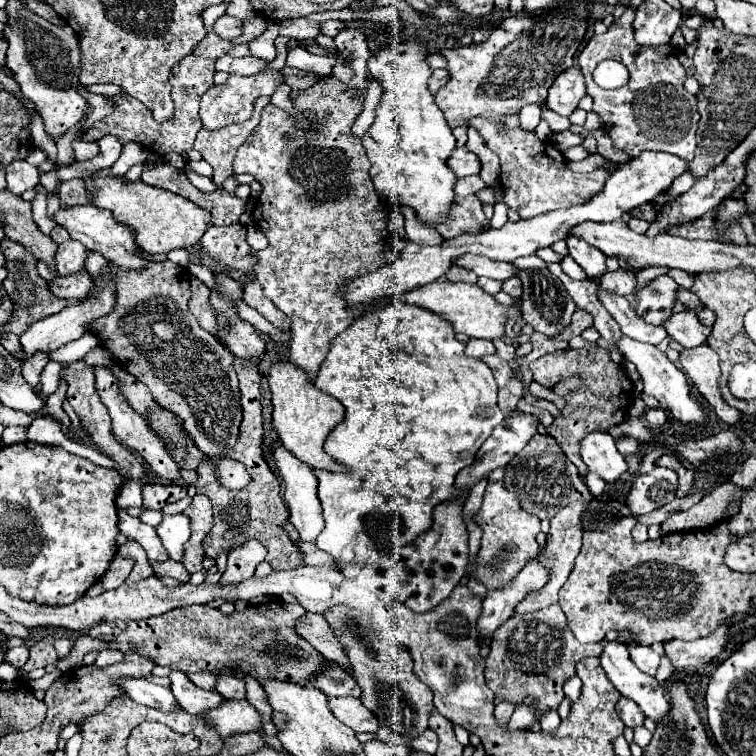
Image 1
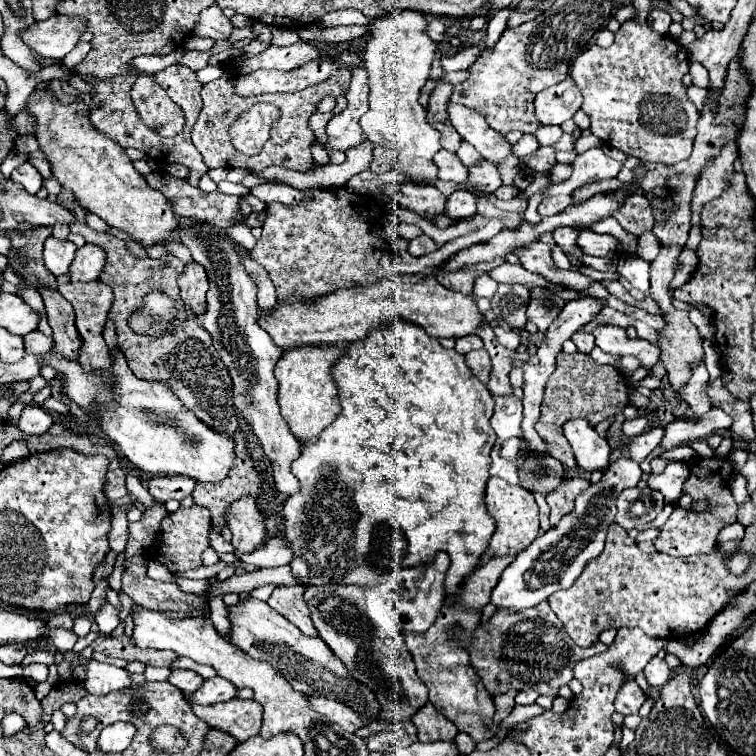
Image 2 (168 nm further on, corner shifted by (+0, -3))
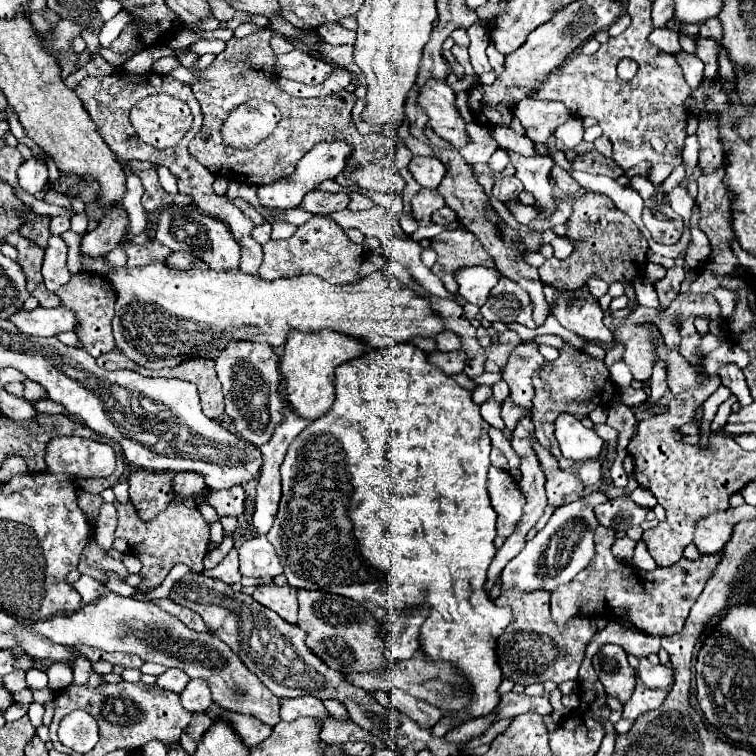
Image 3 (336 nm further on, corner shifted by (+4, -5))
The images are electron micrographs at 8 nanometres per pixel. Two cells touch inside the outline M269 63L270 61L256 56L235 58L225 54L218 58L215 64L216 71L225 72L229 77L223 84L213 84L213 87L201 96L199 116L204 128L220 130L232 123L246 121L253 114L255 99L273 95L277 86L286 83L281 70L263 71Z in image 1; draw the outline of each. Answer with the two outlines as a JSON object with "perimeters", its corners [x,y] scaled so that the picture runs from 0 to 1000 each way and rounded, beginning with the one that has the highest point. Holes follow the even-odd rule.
{"perimeters":[[[[298,71],[286,79],[284,91],[300,98],[329,101],[348,94],[356,83],[339,74],[311,77]]],[[[356,91],[329,101],[303,98],[295,111],[282,111],[282,115],[266,127],[263,153],[267,165],[276,172],[291,172],[307,163],[325,160],[335,151],[337,131],[361,126],[366,114],[373,110],[378,110],[377,102],[373,94],[366,91]]]]}

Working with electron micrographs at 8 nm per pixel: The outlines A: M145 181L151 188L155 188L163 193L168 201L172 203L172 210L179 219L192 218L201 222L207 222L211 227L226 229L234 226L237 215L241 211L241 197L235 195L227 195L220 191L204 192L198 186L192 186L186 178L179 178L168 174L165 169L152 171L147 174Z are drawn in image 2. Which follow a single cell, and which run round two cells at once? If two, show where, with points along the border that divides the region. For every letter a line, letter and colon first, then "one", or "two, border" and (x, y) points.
A: one

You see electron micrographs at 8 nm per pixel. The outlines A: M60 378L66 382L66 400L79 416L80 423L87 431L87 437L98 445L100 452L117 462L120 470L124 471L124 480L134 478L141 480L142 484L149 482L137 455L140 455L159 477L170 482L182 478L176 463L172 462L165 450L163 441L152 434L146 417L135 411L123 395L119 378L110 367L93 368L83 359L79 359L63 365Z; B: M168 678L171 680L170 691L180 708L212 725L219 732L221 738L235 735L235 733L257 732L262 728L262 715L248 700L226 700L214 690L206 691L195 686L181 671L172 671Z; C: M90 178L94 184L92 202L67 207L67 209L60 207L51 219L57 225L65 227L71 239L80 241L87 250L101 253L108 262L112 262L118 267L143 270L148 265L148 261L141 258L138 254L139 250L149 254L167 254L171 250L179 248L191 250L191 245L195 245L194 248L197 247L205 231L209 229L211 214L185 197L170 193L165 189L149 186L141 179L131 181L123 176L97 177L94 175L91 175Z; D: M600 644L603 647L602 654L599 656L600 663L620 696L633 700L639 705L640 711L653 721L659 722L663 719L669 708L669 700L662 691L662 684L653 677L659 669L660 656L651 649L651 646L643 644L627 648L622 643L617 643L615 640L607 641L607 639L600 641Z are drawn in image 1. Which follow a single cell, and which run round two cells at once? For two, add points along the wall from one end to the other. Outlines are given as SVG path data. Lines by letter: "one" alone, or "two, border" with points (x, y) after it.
A: two, border (94, 368), (95, 393), (107, 411), (111, 421), (111, 432), (119, 441), (137, 454)
B: two, border (226, 700), (217, 708), (209, 710), (199, 717)
C: two, border (91, 203), (106, 208), (117, 222), (127, 225), (140, 249)
D: two, border (628, 648), (630, 660), (644, 673), (652, 676)

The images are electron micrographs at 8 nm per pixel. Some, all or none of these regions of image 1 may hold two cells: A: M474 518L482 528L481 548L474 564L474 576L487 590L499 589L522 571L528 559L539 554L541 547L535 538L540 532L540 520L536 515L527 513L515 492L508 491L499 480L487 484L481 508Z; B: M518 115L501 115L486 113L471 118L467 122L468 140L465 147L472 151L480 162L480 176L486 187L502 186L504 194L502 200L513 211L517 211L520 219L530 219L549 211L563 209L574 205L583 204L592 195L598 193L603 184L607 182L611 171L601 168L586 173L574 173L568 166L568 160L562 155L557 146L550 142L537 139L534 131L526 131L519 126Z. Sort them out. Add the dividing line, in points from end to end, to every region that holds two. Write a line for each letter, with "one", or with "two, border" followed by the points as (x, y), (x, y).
A: one
B: two, border (468, 128), (473, 128), (496, 154), (500, 167), (500, 185)

